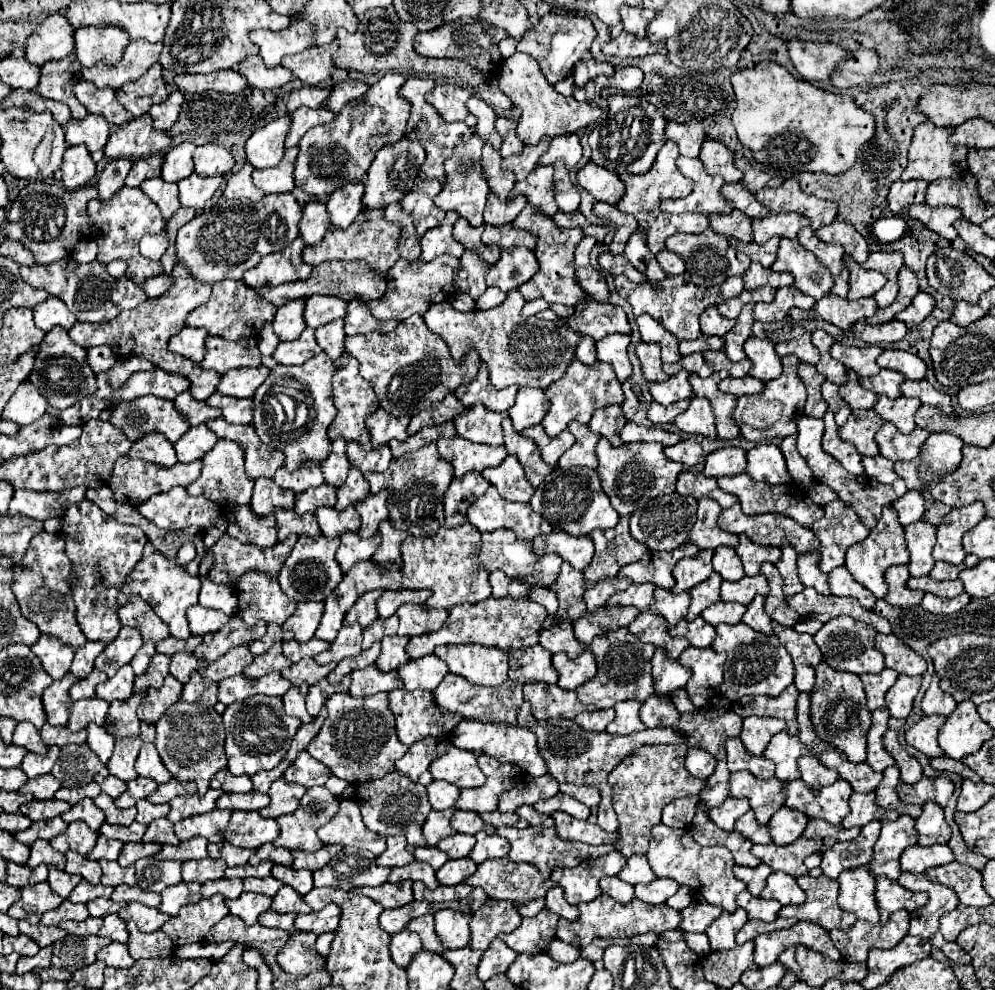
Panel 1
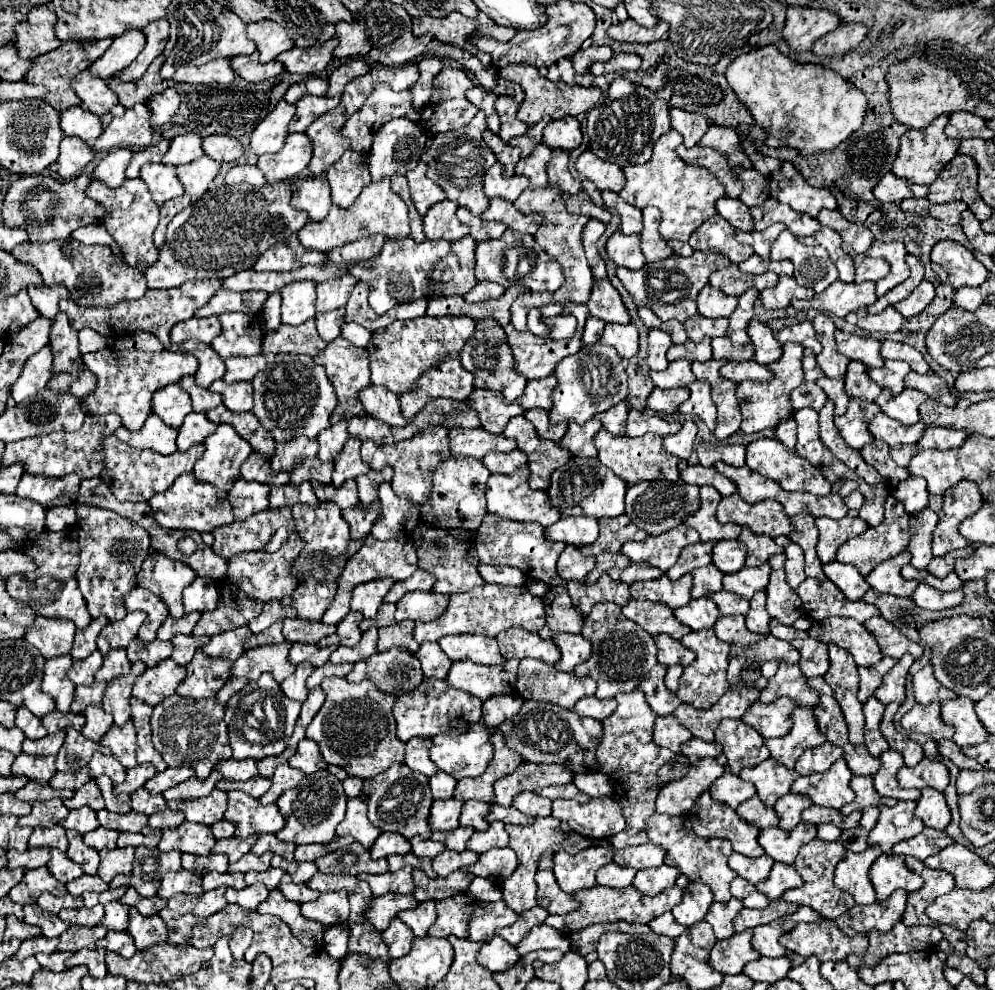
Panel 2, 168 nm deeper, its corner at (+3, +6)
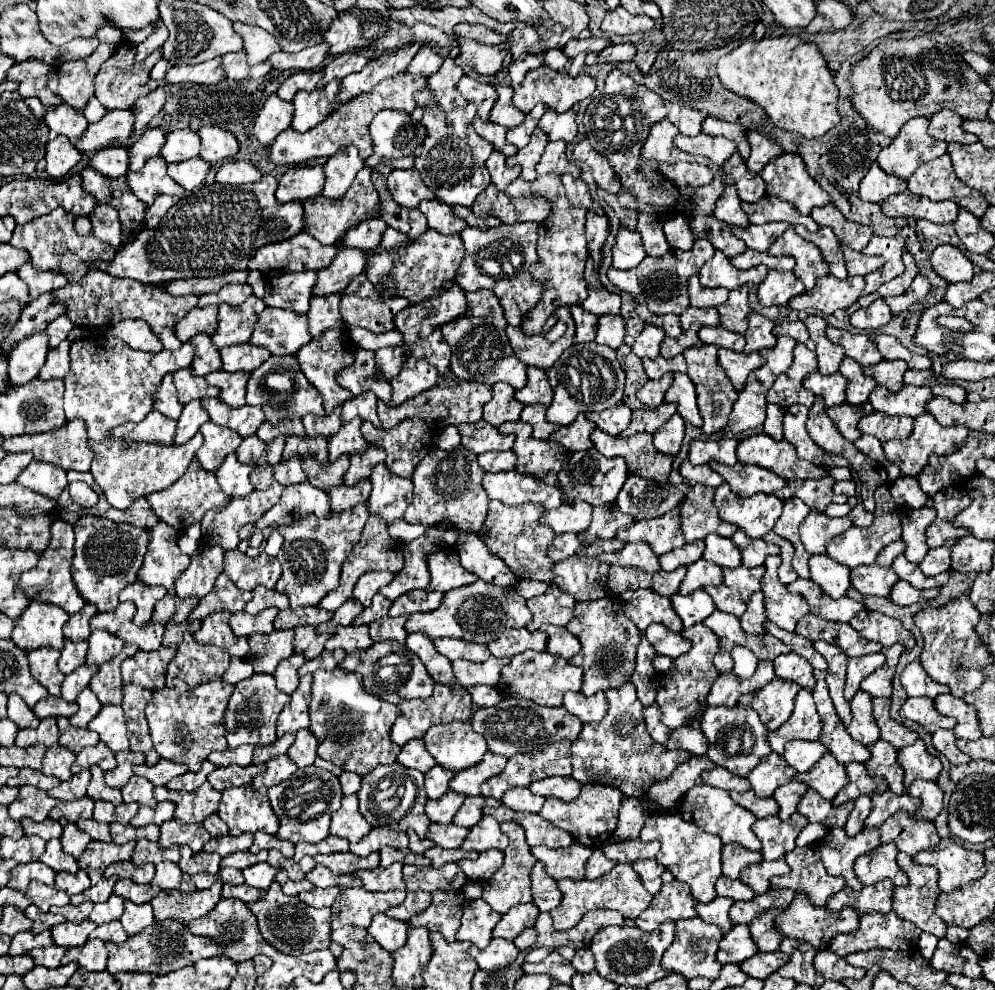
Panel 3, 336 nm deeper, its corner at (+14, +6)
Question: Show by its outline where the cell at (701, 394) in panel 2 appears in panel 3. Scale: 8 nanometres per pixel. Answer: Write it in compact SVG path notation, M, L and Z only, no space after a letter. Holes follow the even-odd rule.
M675 373L675 381L669 387L669 391L665 393L665 401L667 403L675 403L677 405L677 413L687 423L691 423L695 427L703 427L703 417L701 417L699 407L697 407L695 385L693 385L693 381L689 381L687 375Z

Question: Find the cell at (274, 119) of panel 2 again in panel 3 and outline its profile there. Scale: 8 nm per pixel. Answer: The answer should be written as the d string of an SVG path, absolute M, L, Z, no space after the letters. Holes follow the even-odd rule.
M269 95L255 119L253 133L261 145L271 145L273 139L291 125L291 117L293 117L293 105L281 101L277 95Z

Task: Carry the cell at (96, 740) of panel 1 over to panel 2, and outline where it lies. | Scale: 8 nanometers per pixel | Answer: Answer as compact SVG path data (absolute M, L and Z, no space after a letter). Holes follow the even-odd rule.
M88 705L84 711L84 717L86 717L86 725L82 729L82 735L92 741L100 741L102 735L114 723L112 715L108 715L100 705Z

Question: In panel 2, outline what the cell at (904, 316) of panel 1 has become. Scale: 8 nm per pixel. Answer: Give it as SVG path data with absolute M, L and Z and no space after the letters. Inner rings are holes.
M924 279L924 281L916 287L916 291L912 291L912 295L910 295L908 299L896 303L894 307L896 307L906 319L910 319L910 317L922 313L922 311L930 305L932 299L934 299L934 285Z

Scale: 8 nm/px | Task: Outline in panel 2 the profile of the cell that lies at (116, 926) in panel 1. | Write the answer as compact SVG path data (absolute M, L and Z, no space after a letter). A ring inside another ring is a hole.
M112 901L106 907L106 915L102 917L100 925L104 925L110 931L124 931L128 927L128 905L122 905L120 901Z

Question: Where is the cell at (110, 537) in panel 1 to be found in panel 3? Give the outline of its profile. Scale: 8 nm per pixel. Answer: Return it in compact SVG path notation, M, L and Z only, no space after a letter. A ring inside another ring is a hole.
M81 517L75 525L75 555L73 555L73 581L77 591L87 603L93 603L99 611L113 611L117 609L119 591L137 581L137 571L143 563L143 555L147 553L149 531L115 523L105 517Z

